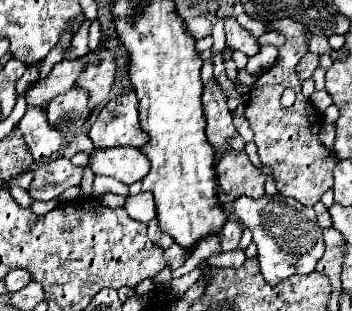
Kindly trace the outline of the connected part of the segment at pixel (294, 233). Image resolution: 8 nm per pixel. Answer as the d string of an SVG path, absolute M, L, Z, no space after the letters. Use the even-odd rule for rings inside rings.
M280 193L262 195L258 199L242 195L232 201L232 213L238 223L252 231L252 241L258 247L258 261L264 279L270 285L280 283L290 275L306 275L316 269L318 259L324 255L322 229L316 223L312 207L298 203L294 197L284 197Z

